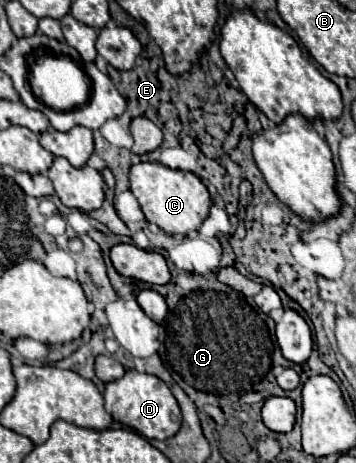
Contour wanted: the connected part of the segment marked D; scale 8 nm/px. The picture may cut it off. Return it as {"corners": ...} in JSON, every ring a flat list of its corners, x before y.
{"corners":[[130,369,124,373,122,379,106,385,104,399,106,399,106,411,116,421,132,427,134,431,138,431,148,439,160,439,160,441,168,439,170,435,176,435,178,427,182,425,182,411,178,407,178,401,174,399,170,387,166,387,166,383,162,383,162,379,158,379,156,375,138,373]]}

